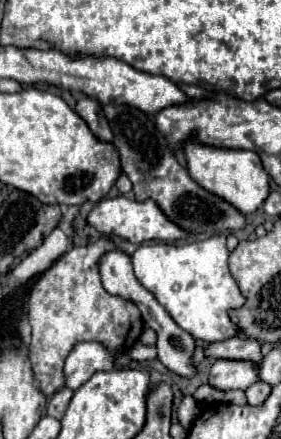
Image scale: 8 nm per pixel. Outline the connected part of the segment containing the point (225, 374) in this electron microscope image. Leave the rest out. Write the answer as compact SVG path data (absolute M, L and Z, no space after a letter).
M217 360L209 372L209 384L221 390L245 390L255 382L257 364L253 360Z

